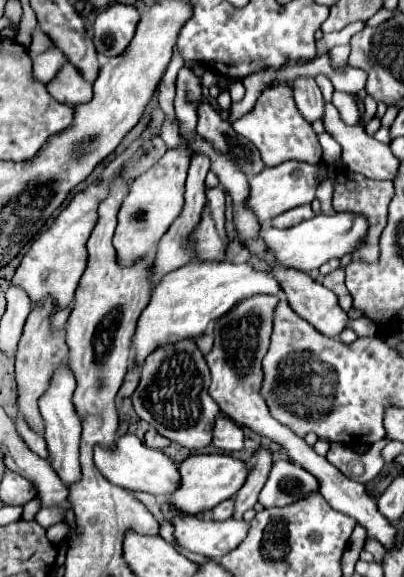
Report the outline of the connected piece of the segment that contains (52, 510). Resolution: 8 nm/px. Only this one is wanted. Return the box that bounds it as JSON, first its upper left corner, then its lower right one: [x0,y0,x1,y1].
[34,507,64,529]

